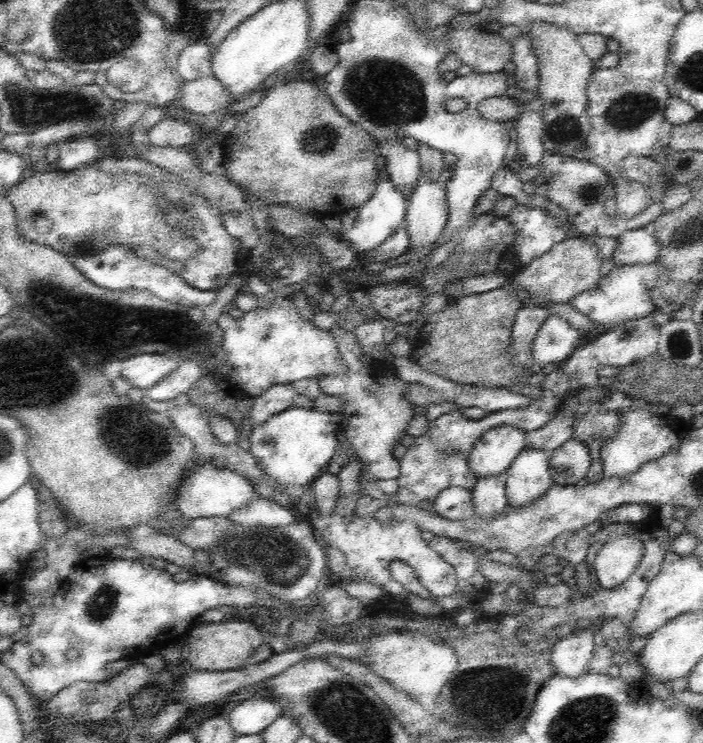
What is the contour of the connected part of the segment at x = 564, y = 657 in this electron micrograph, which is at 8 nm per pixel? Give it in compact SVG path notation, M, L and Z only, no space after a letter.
M578 627L552 648L550 662L560 675L575 677L587 672L594 652L594 632Z

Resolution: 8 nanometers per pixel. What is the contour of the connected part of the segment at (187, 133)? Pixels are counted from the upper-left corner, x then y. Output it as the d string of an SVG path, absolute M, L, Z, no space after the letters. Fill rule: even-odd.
M162 120L148 132L149 144L154 146L174 145L192 147L197 140L191 123L178 120Z

